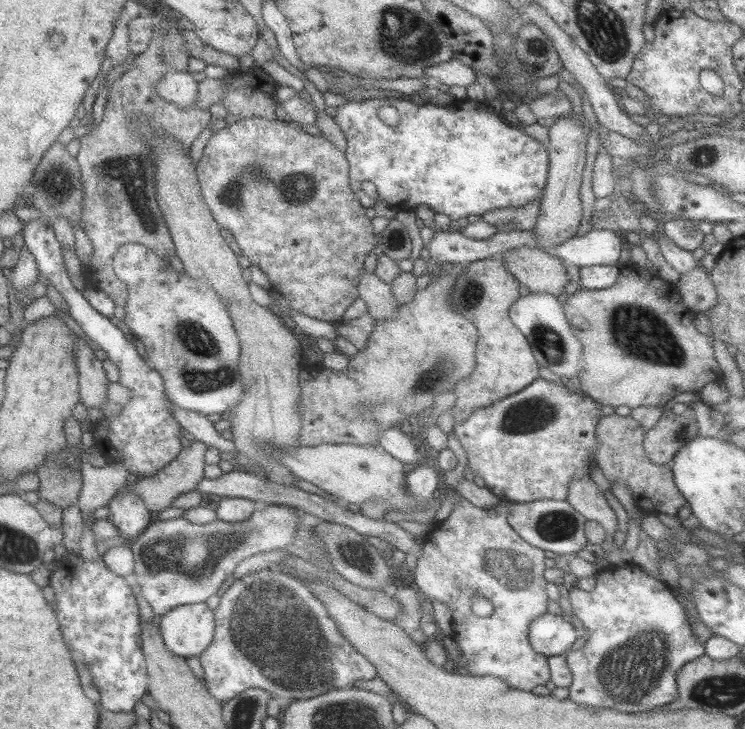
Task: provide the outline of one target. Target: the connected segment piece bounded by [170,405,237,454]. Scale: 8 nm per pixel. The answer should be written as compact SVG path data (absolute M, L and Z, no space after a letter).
M176 405L170 406L174 419L190 433L195 440L204 442L208 447L220 450L220 453L234 454L237 452L233 440L225 440L215 430L215 424L208 420L208 416L196 411L183 410Z

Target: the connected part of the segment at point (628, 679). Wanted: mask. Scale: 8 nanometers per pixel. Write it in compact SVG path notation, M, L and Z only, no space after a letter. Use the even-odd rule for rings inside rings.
M638 565L630 566L630 568L617 567L605 568L598 571L596 574L595 588L591 591L584 591L577 586L569 590L569 601L572 606L573 613L582 622L583 626L590 631L586 638L587 643L581 649L572 651L568 650L564 655L568 663L573 679L570 684L569 699L576 704L584 706L594 706L596 708L615 709L616 711L626 713L648 712L652 709L670 704L678 699L678 684L676 680L676 673L682 668L685 663L698 658L705 654L704 642L697 640L691 629L691 624L688 622L687 614L684 607L680 604L678 598L673 593L673 588L667 585L662 579L652 578L648 576Z

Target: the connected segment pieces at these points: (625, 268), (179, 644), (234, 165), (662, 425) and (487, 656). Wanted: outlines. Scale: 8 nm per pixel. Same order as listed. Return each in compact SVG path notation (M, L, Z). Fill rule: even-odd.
M633 262L627 265L620 265L620 269L621 274L612 286L602 290L580 289L574 295L568 295L568 301L563 305L563 311L569 323L573 326L572 330L574 334L577 334L578 340L580 340L583 346L586 368L578 376L583 392L591 396L598 404L607 404L613 407L629 406L633 409L641 406L656 407L664 405L675 396L678 396L678 394L682 394L682 392L700 392L708 382L722 383L723 374L719 362L714 356L711 339L696 328L695 312L684 304L676 286L672 282L664 281L661 278L660 282L650 282L652 275L645 268L637 266Z
M205 602L175 606L160 620L163 641L175 655L201 655L215 635L215 610Z
M253 116L214 132L195 172L216 223L230 230L243 256L267 274L272 288L281 292L300 314L326 322L342 320L348 306L359 297L364 260L379 241L365 206L351 187L345 152L323 135L310 135L279 119Z
M670 410L663 412L658 423L646 433L644 449L653 464L670 464L676 452L696 436L700 436L696 418L676 415Z
M455 496L459 498L456 508L449 514L448 518L445 518L442 522L438 522L438 526L429 532L426 536L425 543L423 544L422 556L418 559L417 565L413 570L414 579L412 579L413 585L422 593L425 600L428 602L430 600L439 600L442 604L446 604L452 612L452 627L453 634L452 638L459 644L460 652L462 652L462 657L464 660L467 660L469 674L472 676L486 676L492 675L493 677L498 677L500 680L507 682L510 687L513 687L516 690L520 691L532 691L533 688L539 685L545 685L548 680L551 680L551 672L549 669L548 659L546 656L541 655L539 652L536 652L531 647L531 642L529 641L529 626L533 618L539 617L541 614L544 614L548 610L548 594L546 593L546 584L547 581L544 579L543 572L546 570L546 565L544 562L546 556L544 551L538 549L528 542L525 542L524 539L508 524L507 516L508 509L505 504L503 504L504 499L495 507L483 509L477 506L474 506L469 500L466 500L462 496ZM475 596L483 596L487 598L494 605L494 612L490 616L476 616L473 613L472 605L473 598Z

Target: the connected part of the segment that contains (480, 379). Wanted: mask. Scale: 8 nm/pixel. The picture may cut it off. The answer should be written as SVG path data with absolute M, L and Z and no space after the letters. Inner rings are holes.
M505 256L500 260L482 259L465 265L467 269L457 277L448 301L457 313L473 322L479 340L476 345L476 370L456 383L453 390L458 398L451 408L454 425L468 420L468 416L480 407L490 406L496 399L520 392L539 376L539 365L529 340L509 315L510 307L521 297L521 284L508 270Z

